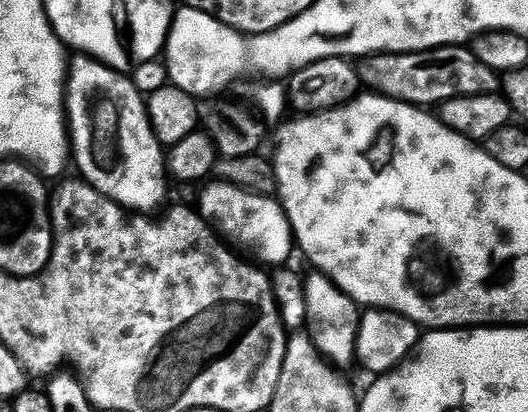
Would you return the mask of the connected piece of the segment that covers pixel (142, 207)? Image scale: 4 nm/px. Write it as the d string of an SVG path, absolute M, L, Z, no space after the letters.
M94 58L71 59L66 113L74 166L84 173L83 181L87 185L102 192L110 201L132 212L156 212L168 194L166 150L152 127L145 95L128 76Z

